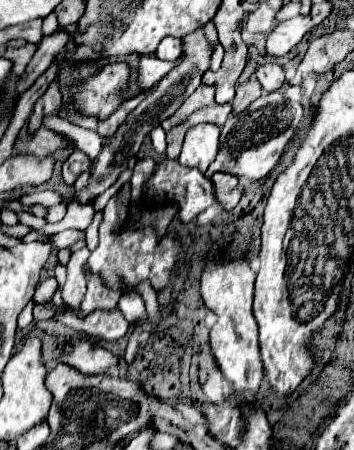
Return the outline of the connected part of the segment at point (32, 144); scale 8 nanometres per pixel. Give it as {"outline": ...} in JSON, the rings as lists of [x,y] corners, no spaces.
{"outline":[[[42,126],[36,136],[24,142],[16,142],[16,152],[18,154],[34,154],[34,156],[46,156],[46,154],[56,154],[58,150],[66,150],[70,148],[70,140],[54,130],[48,130],[46,126]]]}

